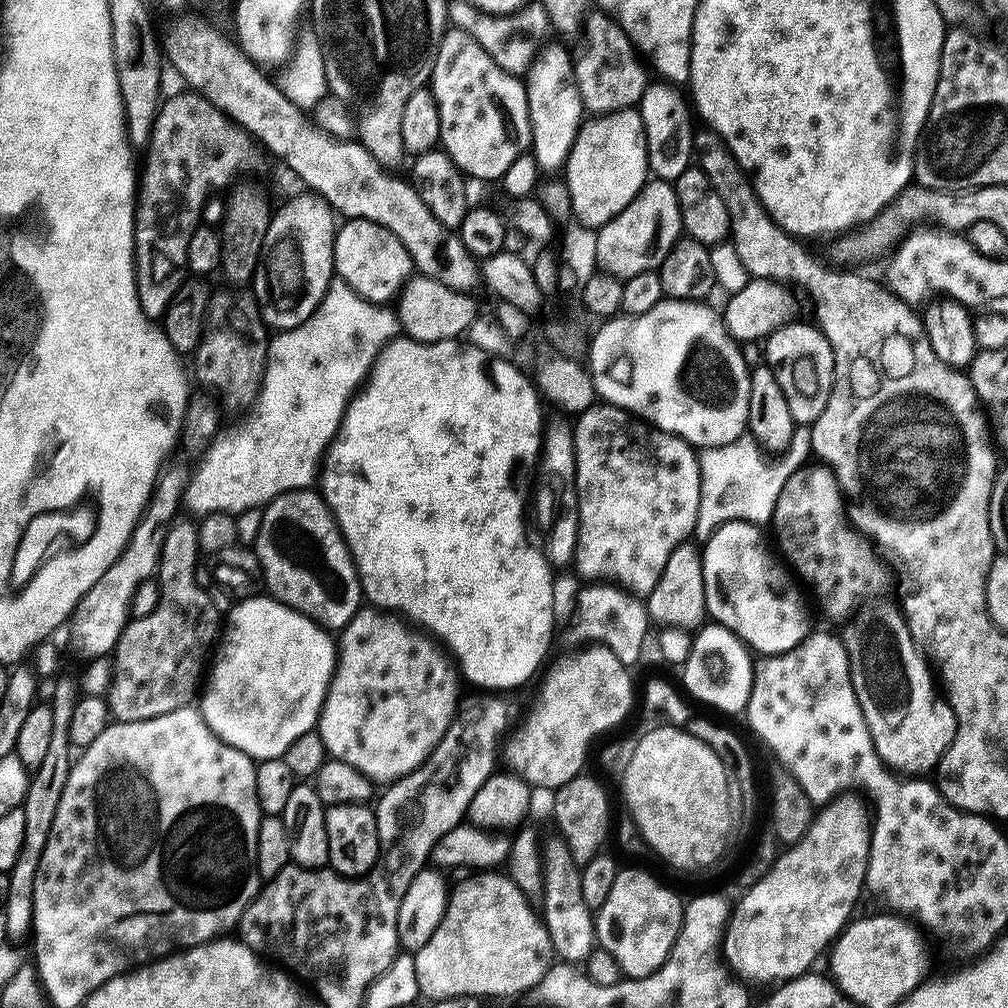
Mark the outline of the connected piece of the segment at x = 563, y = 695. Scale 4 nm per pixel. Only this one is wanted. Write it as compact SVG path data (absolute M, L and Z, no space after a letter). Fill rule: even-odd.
M588 646L577 656L564 660L550 674L540 690L540 698L522 730L506 746L511 771L532 788L557 789L585 771L588 751L603 732L616 728L632 708L632 676L624 669L620 656L606 646Z

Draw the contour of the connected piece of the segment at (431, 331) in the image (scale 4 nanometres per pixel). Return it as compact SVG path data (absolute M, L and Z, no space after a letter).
M415 275L404 285L398 298L398 319L401 329L411 339L422 344L437 344L439 340L456 340L467 333L476 321L476 300L467 291L451 288L428 276Z

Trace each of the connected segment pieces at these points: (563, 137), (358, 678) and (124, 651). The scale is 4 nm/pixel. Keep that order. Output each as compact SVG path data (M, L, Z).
M552 44L549 48L544 50L542 48L535 59L531 61L526 72L526 91L528 94L528 117L532 123L530 152L536 161L537 169L541 173L552 172L555 168L563 169L567 165L576 136L581 130L582 119L580 120L580 116L585 115L585 110L576 85L573 57L571 55L568 57L568 52L562 45Z
M364 606L339 633L336 670L318 721L318 731L329 757L354 766L373 782L400 780L413 772L432 752L442 734L446 734L462 700L456 685L458 674L450 667L449 659L432 646L431 639L414 636L407 632L401 619L390 616L393 615L387 611Z
M183 518L177 519L169 527L160 551L158 569L160 604L146 618L129 619L116 644L112 684L108 688L106 699L109 713L121 724L158 718L162 714L170 714L179 708L189 707L197 699L210 653L222 628L221 613L214 608L206 589L198 586L195 581L195 568L202 560L198 532L199 527L195 523L191 524Z

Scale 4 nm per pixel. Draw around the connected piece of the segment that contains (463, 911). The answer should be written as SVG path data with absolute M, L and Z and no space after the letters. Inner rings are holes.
M480 870L469 880L464 880L460 885L451 889L448 905L444 911L442 922L438 922L438 930L434 930L434 934L430 934L430 942L426 942L426 946L422 946L415 952L416 958L416 977L418 978L418 986L420 987L420 996L426 998L429 996L432 1002L445 1000L446 998L454 998L455 996L471 996L473 998L481 998L480 996L516 996L519 992L535 989L541 978L548 973L548 969L554 960L552 943L550 942L550 934L546 930L541 913L534 909L533 901L522 894L522 890L518 890L518 886L506 874L499 876L496 870Z

